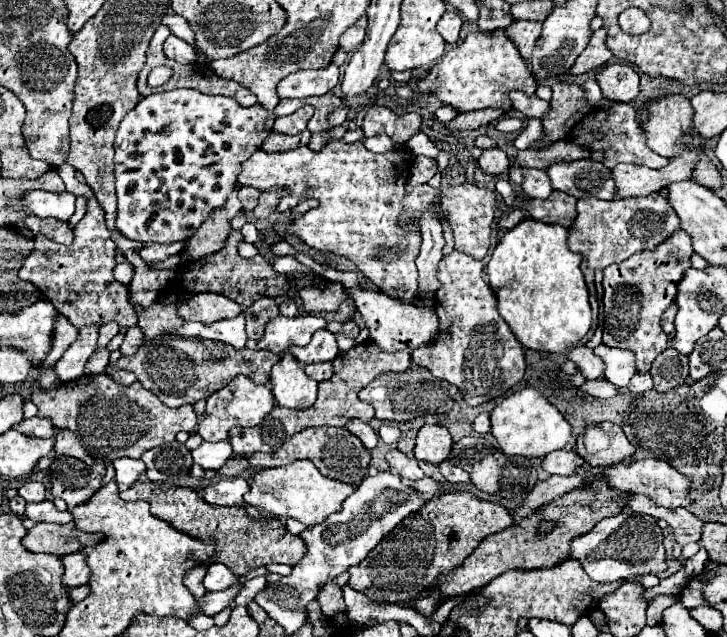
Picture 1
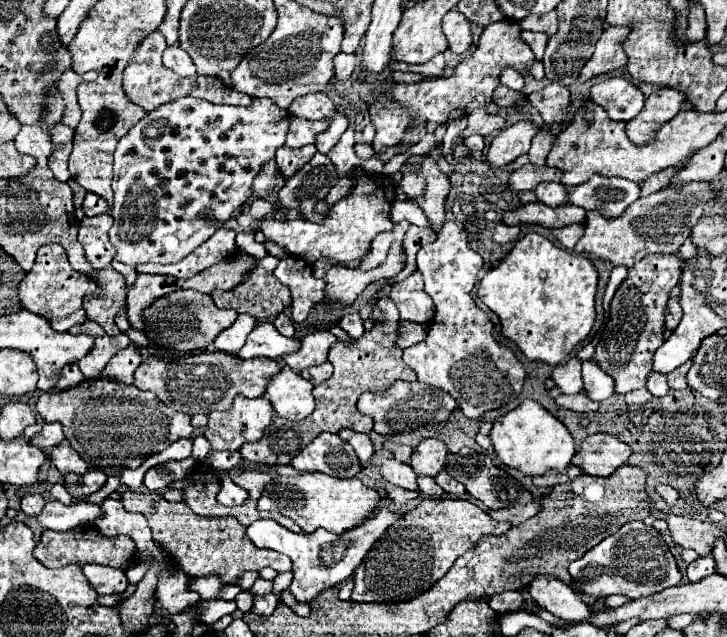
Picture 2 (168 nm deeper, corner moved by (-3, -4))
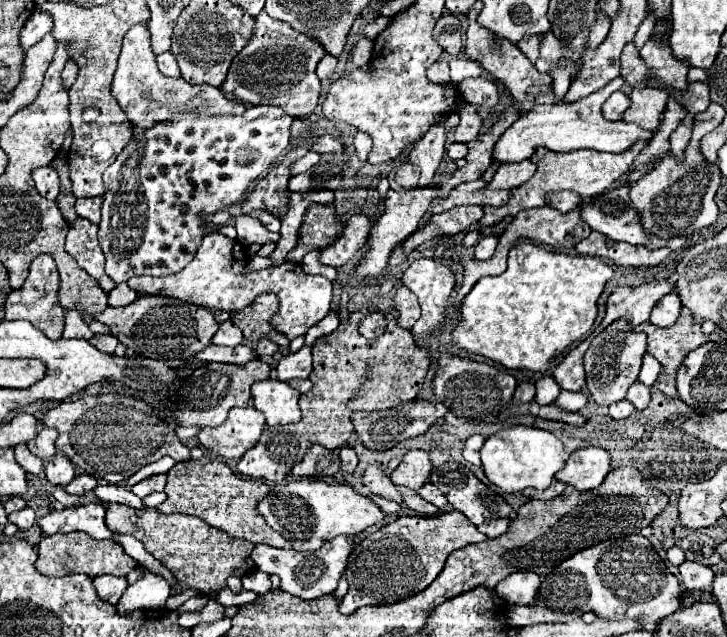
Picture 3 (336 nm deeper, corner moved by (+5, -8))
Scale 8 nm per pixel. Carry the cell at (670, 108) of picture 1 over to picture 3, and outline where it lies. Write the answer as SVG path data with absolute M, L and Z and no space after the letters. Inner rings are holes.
M640 86L640 88L632 88L628 98L630 98L630 108L624 112L624 120L654 132L662 122L668 92Z

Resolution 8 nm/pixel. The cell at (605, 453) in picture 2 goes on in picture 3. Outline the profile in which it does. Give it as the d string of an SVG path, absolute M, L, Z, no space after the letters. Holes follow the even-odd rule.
M580 448L566 460L566 466L556 472L556 480L584 492L600 486L610 470L610 456L606 450Z

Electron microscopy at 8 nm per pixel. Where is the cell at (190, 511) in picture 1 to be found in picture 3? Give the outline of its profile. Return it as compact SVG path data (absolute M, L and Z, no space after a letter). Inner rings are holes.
M110 504L106 510L106 526L112 532L130 534L140 540L148 554L160 560L178 580L180 586L172 588L174 594L182 594L184 590L198 590L208 596L210 592L218 592L226 586L228 576L242 578L250 570L254 570L254 562L250 558L252 544L248 540L238 540L226 536L226 532L208 526L200 518L192 518L188 514L160 514L154 508L134 510L130 506Z

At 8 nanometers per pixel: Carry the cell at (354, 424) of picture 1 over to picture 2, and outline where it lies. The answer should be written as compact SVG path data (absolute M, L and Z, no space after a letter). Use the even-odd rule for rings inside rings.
M342 430L338 436L352 444L352 448L356 450L356 454L358 454L362 464L366 464L374 456L374 446L372 446L368 434L358 434L358 432L352 432L352 430Z

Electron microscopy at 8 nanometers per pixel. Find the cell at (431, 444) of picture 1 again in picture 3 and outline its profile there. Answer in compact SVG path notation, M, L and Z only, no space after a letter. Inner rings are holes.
M410 450L400 462L400 466L390 474L390 480L396 482L398 486L418 490L428 482L430 472L432 464L428 460L428 454L424 450Z

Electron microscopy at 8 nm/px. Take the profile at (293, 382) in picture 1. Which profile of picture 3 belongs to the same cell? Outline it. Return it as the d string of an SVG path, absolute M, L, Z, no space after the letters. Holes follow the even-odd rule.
M268 378L252 384L254 408L266 416L268 426L298 422L300 420L298 398L300 398L300 392L294 390L288 382Z

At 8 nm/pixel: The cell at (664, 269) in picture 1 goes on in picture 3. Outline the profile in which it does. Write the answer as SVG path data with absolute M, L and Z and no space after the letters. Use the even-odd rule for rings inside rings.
M618 320L610 324L604 332L600 332L592 340L588 354L584 356L586 388L590 390L598 406L610 406L614 402L624 400L630 384L634 384L638 378L644 354L646 354L646 336L640 332L632 332L630 322L626 320Z

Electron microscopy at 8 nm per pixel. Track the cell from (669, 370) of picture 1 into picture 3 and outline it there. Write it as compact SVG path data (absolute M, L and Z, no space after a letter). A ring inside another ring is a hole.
M634 382L630 388L628 388L628 394L626 394L626 400L636 408L636 410L644 410L650 402L650 388L640 384L640 382Z

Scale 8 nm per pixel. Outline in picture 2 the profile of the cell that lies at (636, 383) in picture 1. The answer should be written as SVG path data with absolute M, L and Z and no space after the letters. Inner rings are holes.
M638 388L638 390L632 390L624 396L626 404L644 404L648 400L652 400L652 394L646 390L646 388Z

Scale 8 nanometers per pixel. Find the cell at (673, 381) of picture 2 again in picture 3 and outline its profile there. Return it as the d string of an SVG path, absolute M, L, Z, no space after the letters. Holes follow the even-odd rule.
M682 308L680 318L670 328L660 328L660 326L654 326L650 322L644 322L644 324L634 326L634 328L636 328L636 332L644 332L646 334L648 341L647 352L662 364L662 372L660 372L660 376L658 376L658 380L656 380L654 386L662 394L666 394L668 398L678 398L678 392L676 392L676 374L682 358L686 356L684 352L690 352L690 350L694 350L694 348L710 342L710 336L702 334L700 322L696 322L696 318L692 316L692 312L688 312L688 308Z

